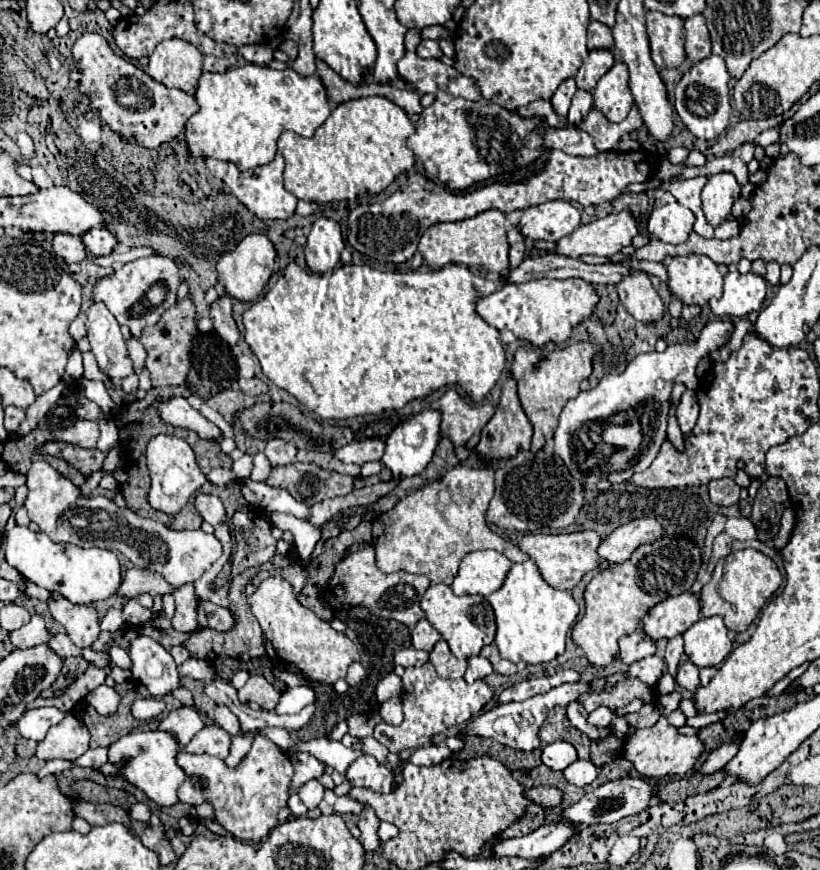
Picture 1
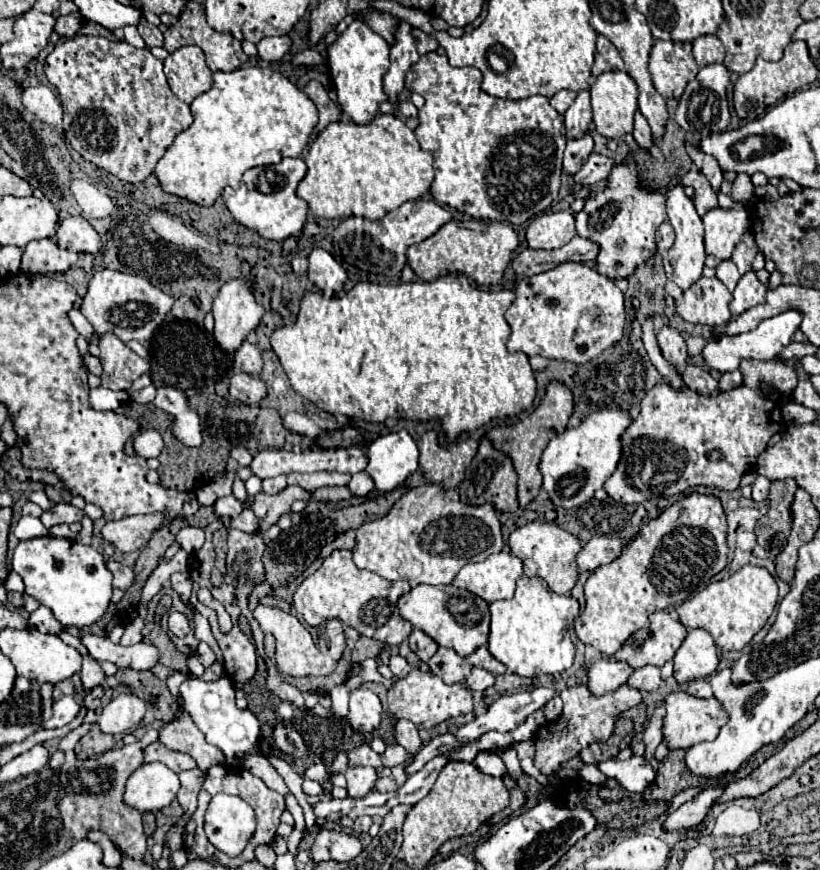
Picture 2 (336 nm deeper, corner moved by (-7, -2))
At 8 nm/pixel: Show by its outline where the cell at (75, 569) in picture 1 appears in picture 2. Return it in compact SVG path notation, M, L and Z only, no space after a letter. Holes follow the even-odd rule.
M55 536L21 540L13 552L11 566L23 578L25 592L51 608L63 626L91 626L105 614L111 602L113 574L107 568L105 554L77 540Z

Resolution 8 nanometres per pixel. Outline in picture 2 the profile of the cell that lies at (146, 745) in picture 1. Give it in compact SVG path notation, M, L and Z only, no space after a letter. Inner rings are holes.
M143 764L127 780L125 802L141 812L157 812L175 800L179 786L179 776L165 764Z

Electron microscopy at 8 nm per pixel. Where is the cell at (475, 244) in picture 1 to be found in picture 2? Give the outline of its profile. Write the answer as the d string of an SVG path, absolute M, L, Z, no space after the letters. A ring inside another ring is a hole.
M451 220L431 238L413 244L407 250L407 264L421 280L435 280L443 272L461 272L475 280L479 286L489 286L503 280L505 266L511 262L511 252L517 248L517 244L519 240L515 230L505 222Z

